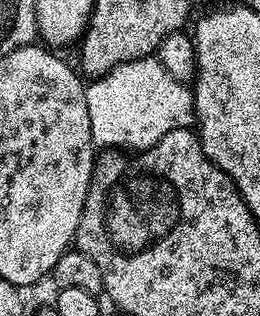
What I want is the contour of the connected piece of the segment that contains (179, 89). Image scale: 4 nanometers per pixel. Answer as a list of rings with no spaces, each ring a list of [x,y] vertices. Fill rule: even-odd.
[[[147,56],[114,66],[85,87],[86,110],[90,110],[93,145],[104,150],[143,150],[154,146],[170,130],[187,128],[194,120],[193,89],[178,82],[158,58]]]

